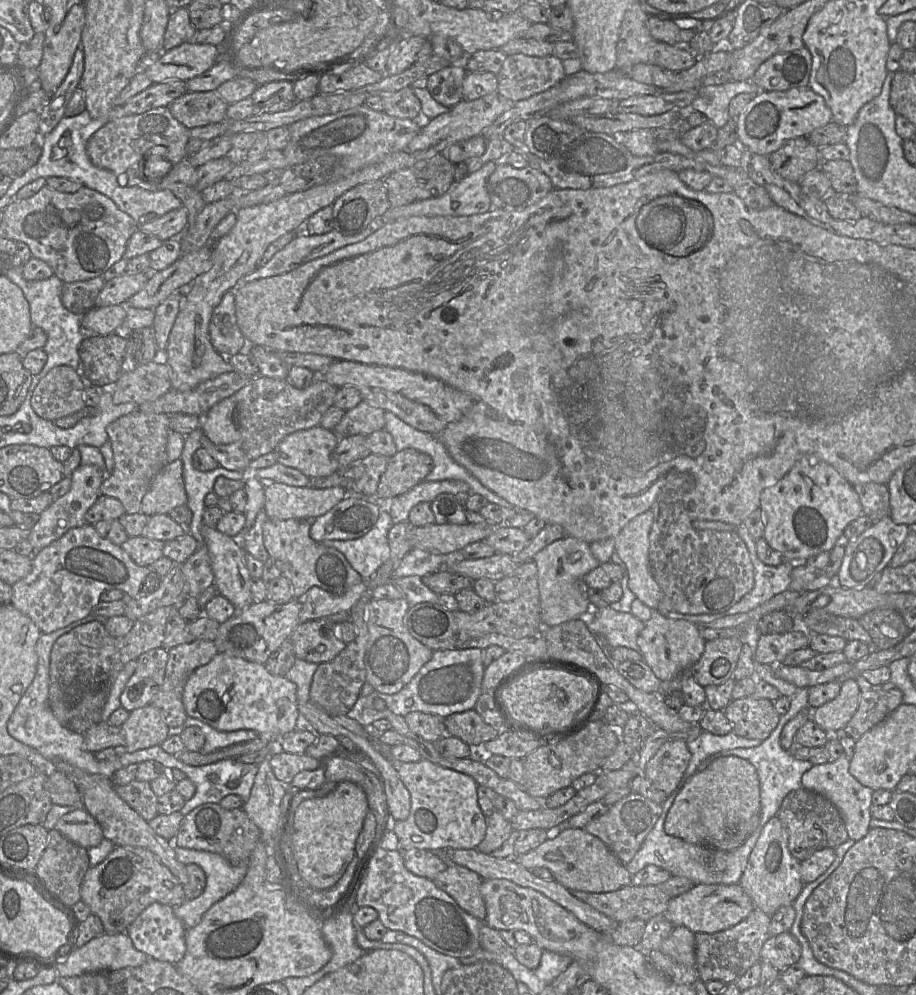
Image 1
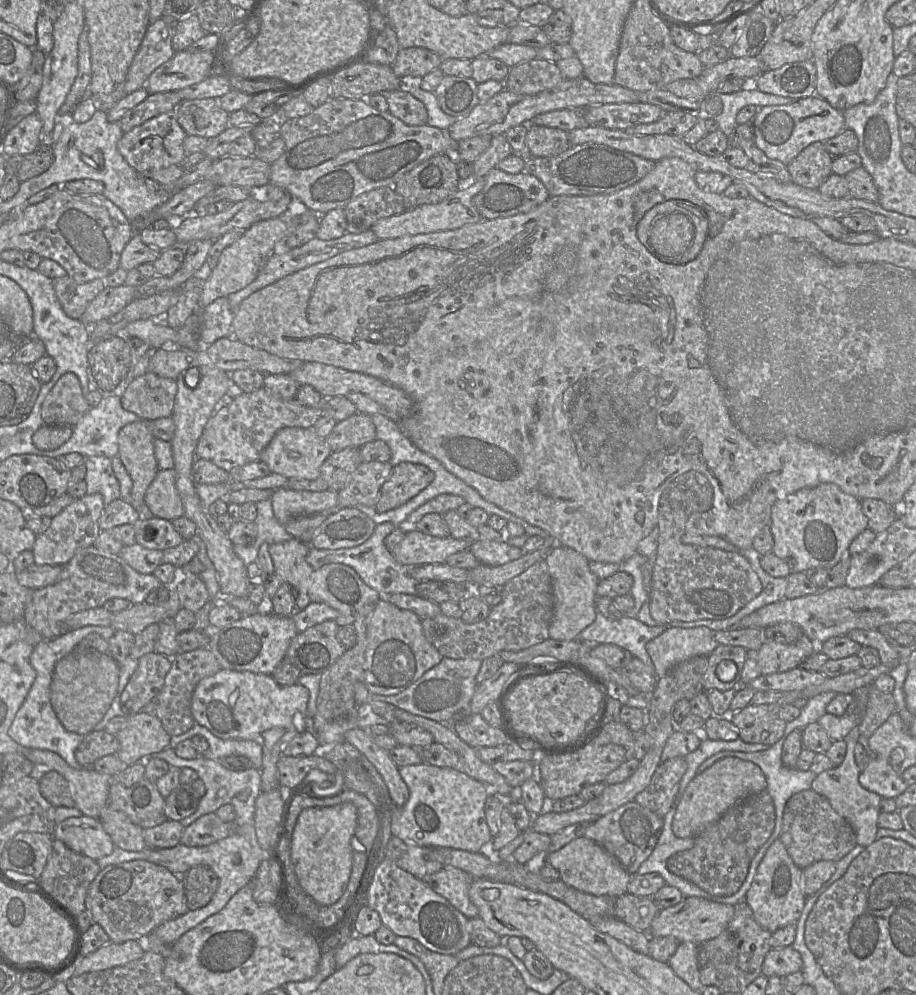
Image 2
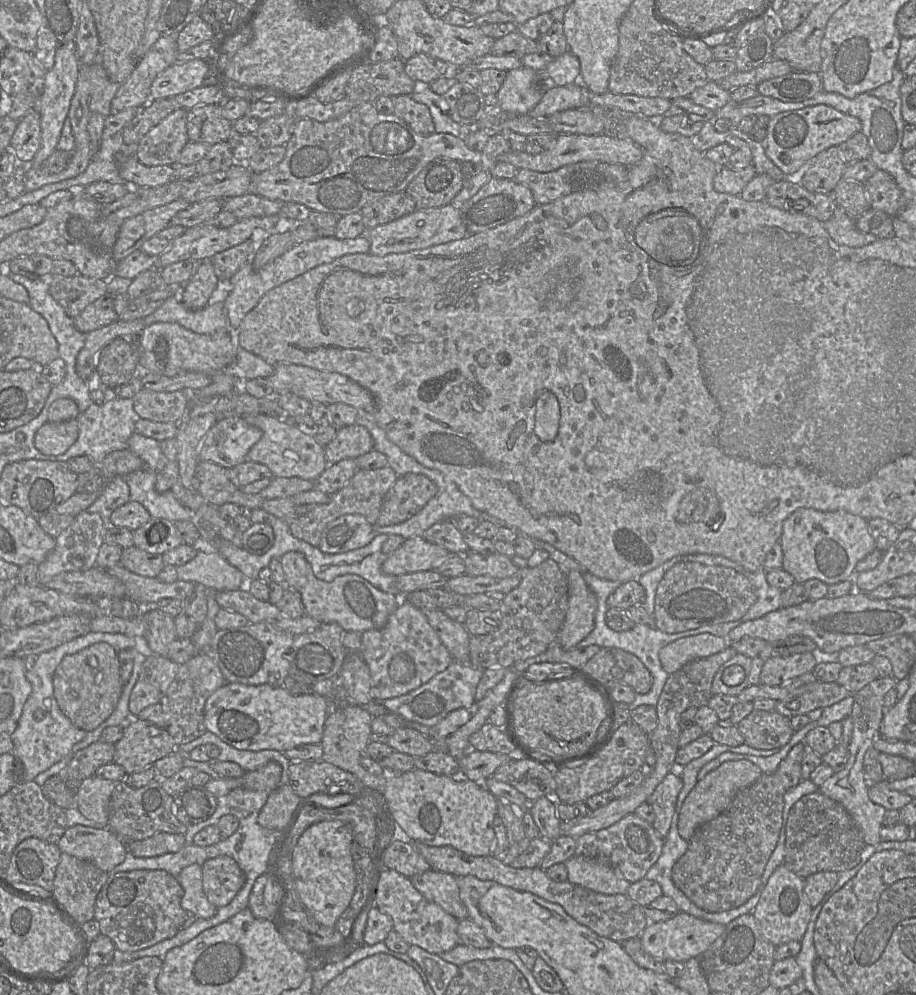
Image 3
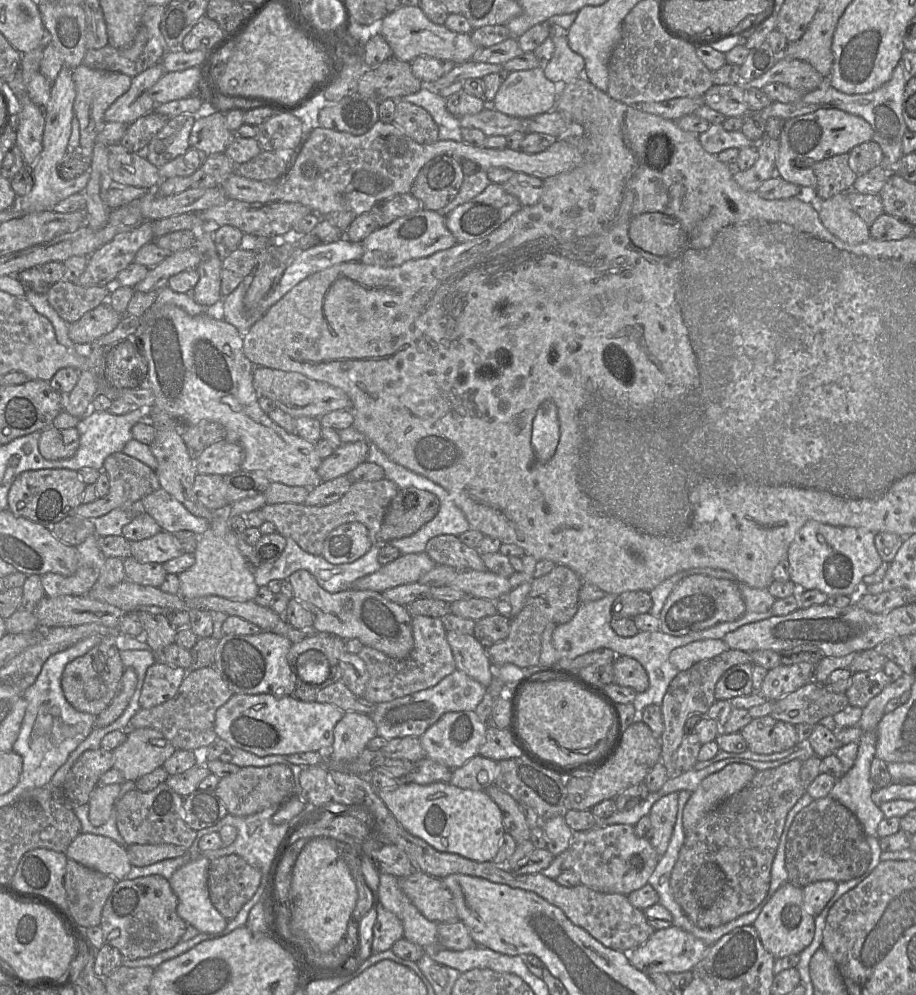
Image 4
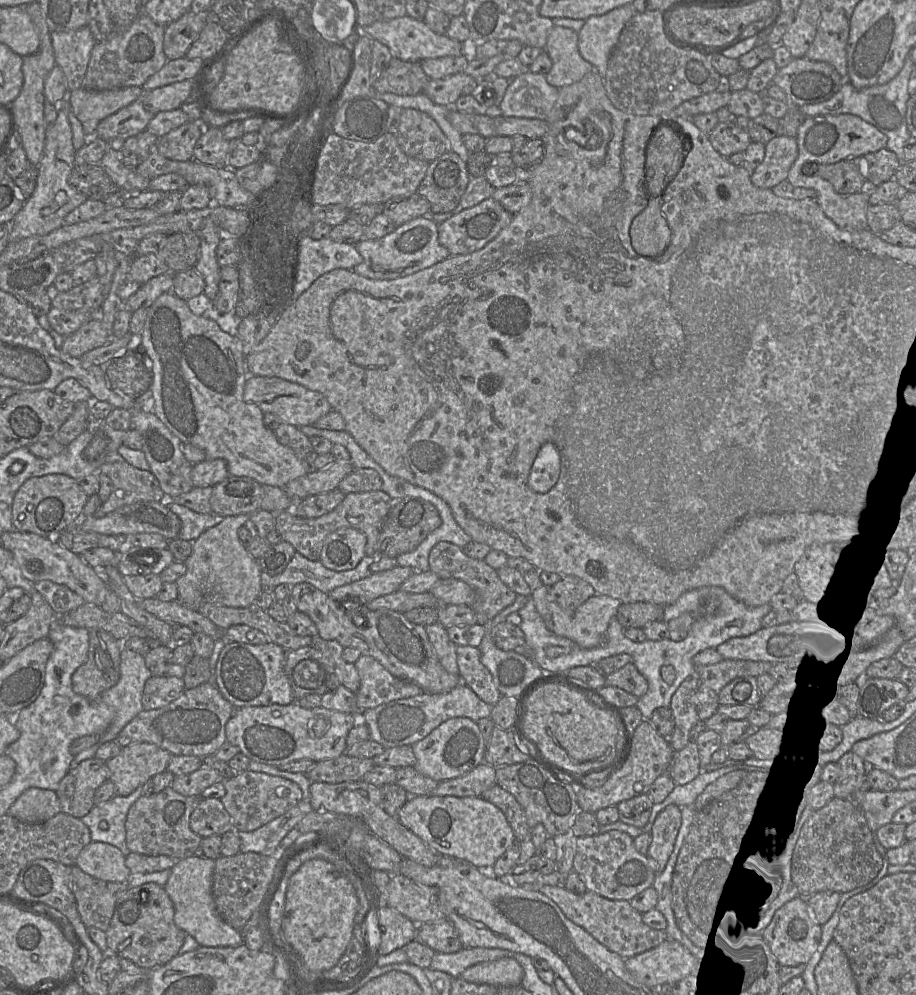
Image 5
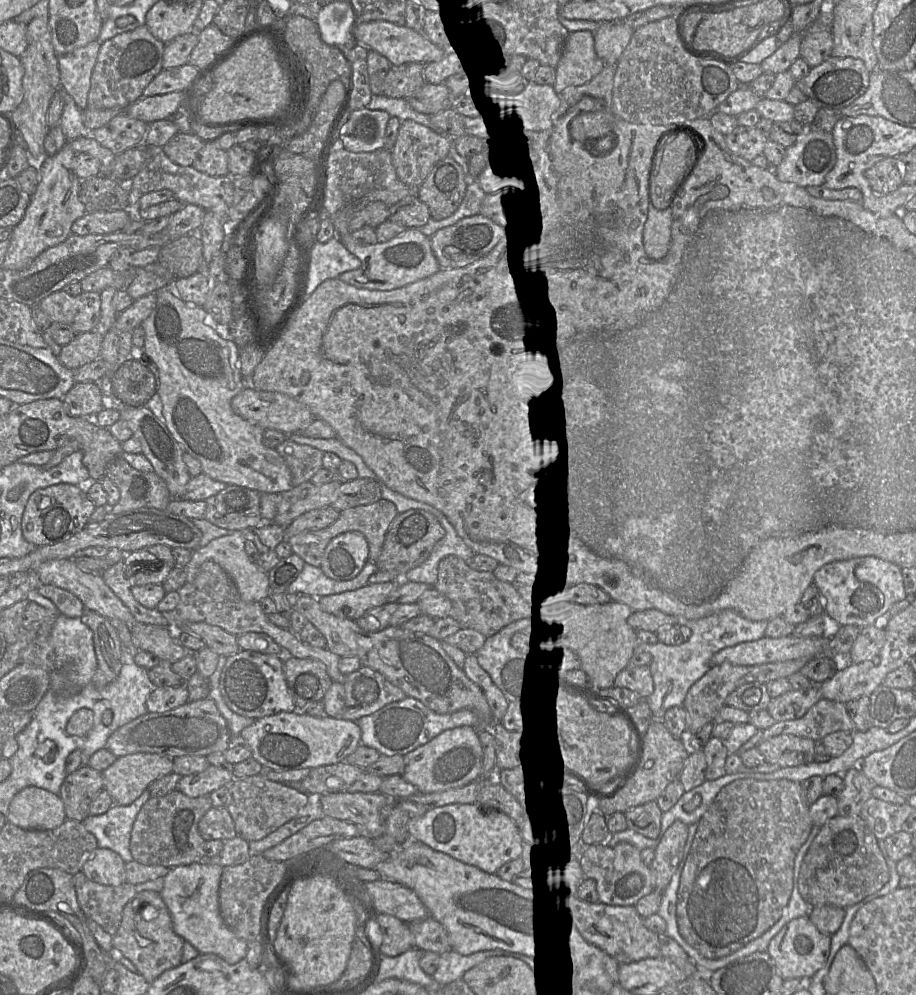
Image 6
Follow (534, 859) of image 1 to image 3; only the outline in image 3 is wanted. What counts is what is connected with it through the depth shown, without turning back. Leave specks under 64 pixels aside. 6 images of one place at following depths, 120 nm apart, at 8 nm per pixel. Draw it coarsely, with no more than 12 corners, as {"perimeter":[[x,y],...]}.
{"perimeter":[[574,855],[568,881],[604,894],[631,883],[606,861]]}

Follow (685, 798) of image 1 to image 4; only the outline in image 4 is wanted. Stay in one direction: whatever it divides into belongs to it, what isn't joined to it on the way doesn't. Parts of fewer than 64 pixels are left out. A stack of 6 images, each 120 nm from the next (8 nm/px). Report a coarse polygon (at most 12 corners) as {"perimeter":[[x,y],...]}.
{"perimeter":[[733,763],[693,791],[682,814],[686,832],[746,787],[756,770]]}

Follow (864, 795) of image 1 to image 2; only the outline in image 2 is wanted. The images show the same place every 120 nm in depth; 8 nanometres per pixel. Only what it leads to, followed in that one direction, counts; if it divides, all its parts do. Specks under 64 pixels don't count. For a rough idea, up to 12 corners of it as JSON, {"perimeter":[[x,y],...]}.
{"perimeter":[[856,725],[838,767],[816,775],[811,790],[826,798],[855,832],[877,839],[881,797],[859,783]]}

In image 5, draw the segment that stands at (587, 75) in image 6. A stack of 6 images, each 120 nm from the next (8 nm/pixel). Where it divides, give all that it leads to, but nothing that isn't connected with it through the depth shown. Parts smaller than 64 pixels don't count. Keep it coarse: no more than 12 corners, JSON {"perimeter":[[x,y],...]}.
{"perimeter":[[554,25],[545,75],[556,88],[594,70],[580,54],[578,32]]}

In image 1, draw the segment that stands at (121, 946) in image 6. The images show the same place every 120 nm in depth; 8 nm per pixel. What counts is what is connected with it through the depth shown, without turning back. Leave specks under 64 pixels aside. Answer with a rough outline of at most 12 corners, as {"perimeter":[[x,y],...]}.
{"perimeter":[[115,846],[86,872],[81,900],[107,934],[184,886],[151,851]]}

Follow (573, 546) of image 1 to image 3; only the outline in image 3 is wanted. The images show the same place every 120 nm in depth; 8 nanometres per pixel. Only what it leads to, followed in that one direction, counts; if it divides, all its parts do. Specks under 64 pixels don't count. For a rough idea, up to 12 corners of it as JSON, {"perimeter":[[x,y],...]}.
{"perimeter":[[570,571],[557,641],[576,647],[594,628],[597,597]]}

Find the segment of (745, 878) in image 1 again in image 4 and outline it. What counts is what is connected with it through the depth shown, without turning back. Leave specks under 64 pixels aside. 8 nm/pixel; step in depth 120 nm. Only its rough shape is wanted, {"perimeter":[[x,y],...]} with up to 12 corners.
{"perimeter":[[787,882],[753,926],[774,959],[811,944],[802,888]]}

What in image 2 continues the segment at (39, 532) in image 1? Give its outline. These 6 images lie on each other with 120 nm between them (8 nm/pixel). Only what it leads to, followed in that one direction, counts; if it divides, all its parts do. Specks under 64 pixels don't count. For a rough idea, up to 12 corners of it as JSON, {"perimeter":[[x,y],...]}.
{"perimeter":[[102,495],[74,499],[36,535],[37,565],[66,565],[95,545]]}

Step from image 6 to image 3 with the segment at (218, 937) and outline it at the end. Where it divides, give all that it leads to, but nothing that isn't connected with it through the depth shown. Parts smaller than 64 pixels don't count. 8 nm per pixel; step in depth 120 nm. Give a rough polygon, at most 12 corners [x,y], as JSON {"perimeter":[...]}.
{"perimeter":[[201,865],[183,868],[181,907],[197,919],[218,908],[203,891]]}

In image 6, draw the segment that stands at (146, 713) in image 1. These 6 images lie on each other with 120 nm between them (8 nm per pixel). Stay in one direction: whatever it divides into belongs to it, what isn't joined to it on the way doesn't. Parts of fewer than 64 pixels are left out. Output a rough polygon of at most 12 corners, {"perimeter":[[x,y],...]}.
{"perimeter":[[152,753],[119,757],[102,772],[113,804],[130,805],[173,772]]}

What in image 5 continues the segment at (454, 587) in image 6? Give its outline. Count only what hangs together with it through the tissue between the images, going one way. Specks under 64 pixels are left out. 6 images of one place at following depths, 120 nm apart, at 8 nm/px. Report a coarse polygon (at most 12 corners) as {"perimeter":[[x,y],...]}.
{"perimeter":[[437,543],[429,570],[458,579],[475,593],[470,605],[486,625],[517,594],[484,560]]}

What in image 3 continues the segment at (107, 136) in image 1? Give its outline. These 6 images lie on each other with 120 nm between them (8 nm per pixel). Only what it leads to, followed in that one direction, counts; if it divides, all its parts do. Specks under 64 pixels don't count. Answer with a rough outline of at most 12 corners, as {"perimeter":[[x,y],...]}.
{"perimeter":[[177,107],[133,147],[146,166],[173,165],[188,142]]}

